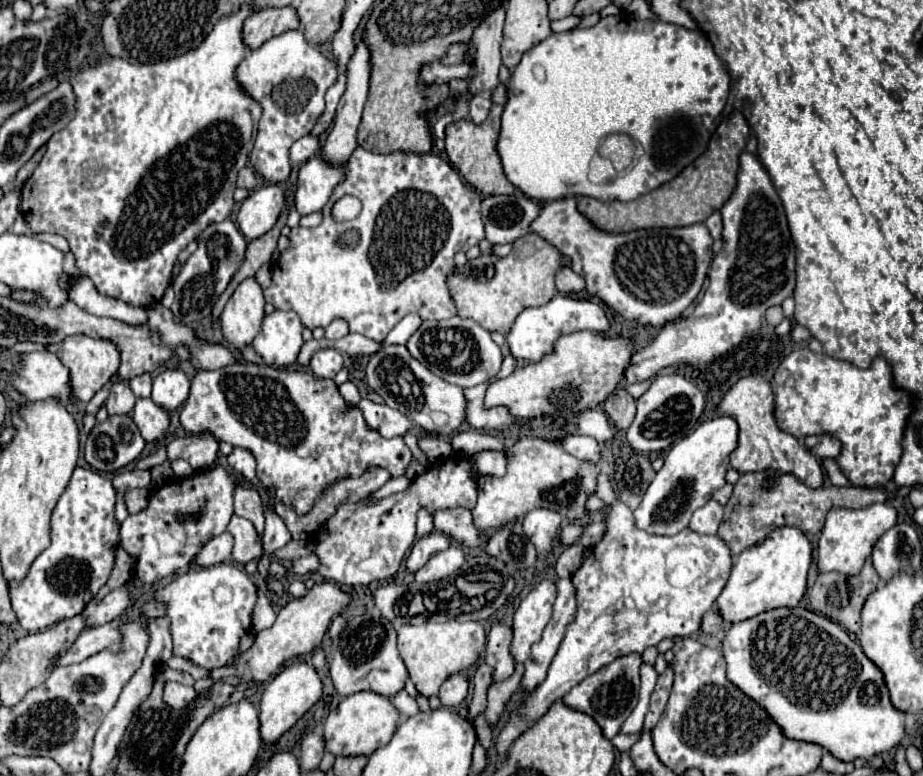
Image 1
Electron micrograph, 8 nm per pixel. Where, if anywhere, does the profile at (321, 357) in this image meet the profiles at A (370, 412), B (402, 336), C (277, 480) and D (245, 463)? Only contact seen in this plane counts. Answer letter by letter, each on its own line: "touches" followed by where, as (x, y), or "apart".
A: apart
B: apart
C: touches (319, 377)
D: apart

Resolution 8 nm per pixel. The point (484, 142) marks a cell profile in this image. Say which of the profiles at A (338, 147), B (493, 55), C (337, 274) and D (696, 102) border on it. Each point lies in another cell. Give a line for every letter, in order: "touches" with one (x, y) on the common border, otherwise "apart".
A: apart
B: touches (484, 119)
C: touches (462, 176)
D: touches (499, 154)

